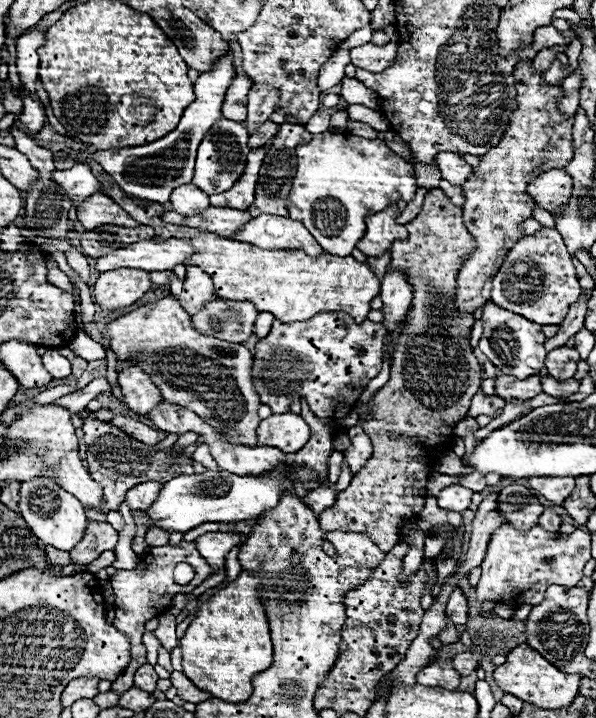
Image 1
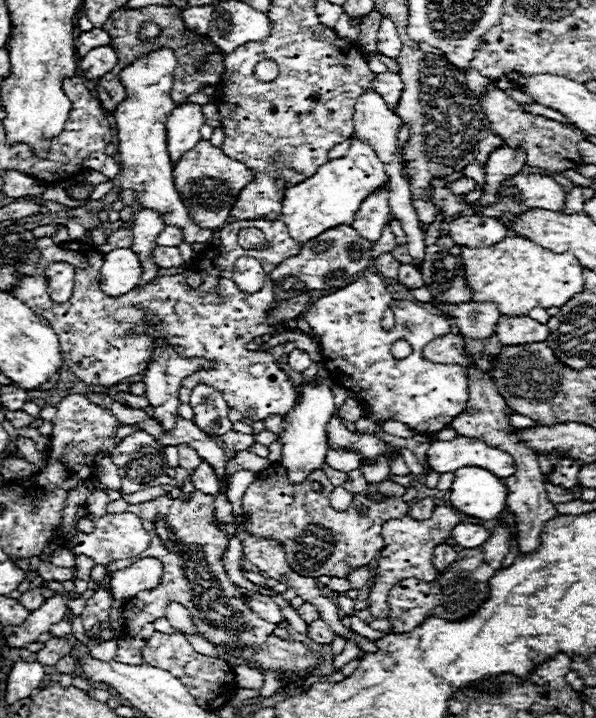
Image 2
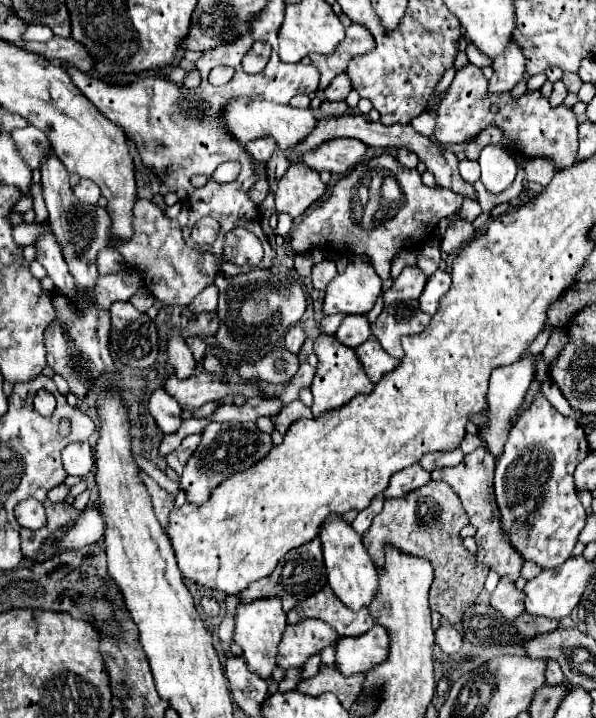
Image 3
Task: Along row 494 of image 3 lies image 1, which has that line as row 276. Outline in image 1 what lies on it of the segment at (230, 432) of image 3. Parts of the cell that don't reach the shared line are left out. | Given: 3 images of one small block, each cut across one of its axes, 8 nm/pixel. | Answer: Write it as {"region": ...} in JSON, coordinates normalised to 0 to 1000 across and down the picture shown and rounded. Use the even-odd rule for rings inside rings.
{"region":[[[315,370],[309,404],[302,409],[305,429],[315,437],[329,437],[329,432],[336,432],[342,421],[352,421],[352,418],[362,418],[356,387],[349,387],[349,382],[342,382],[336,373]]]}

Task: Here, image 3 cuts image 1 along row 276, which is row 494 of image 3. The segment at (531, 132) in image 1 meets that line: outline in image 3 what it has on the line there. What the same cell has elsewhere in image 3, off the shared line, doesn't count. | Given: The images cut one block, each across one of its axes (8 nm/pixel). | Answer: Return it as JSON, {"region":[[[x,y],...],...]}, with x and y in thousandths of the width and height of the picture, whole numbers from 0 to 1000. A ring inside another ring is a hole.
{"region":[[[799,624],[795,630],[782,632],[779,641],[762,652],[735,652],[735,655],[725,657],[725,669],[748,671],[772,691],[775,705],[779,705],[779,710],[789,721],[789,730],[802,735],[799,783],[812,786],[822,794],[832,794],[836,802],[852,802],[859,811],[866,811],[866,805],[872,802],[879,777],[839,744],[836,710],[832,710],[832,705],[826,705],[826,666],[829,666],[829,638],[812,624]]]}

